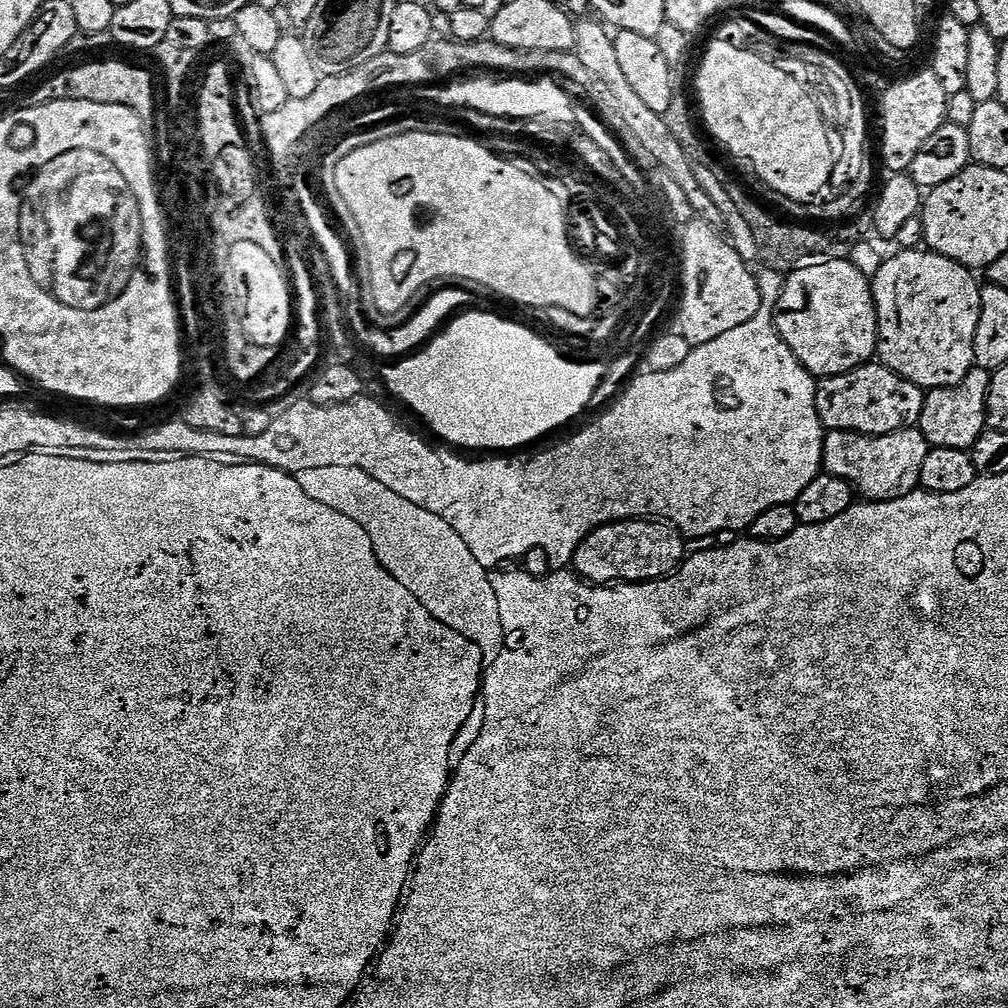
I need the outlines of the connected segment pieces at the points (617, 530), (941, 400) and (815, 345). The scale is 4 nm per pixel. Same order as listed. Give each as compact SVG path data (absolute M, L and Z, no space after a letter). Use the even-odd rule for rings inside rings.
M652 518L617 520L615 524L603 524L602 527L596 528L580 543L571 567L580 579L588 581L593 586L611 586L621 582L645 584L647 580L661 580L684 563L686 559L684 544L686 544L685 537L667 522L657 522Z
M973 366L966 374L966 378L958 382L958 386L934 388L925 395L918 427L929 446L963 452L975 446L978 438L985 432L988 422L986 398L991 381L991 372Z
M830 259L818 266L806 266L797 272L787 273L784 289L776 303L774 319L782 342L786 342L786 346L796 355L796 361L817 378L846 374L861 368L877 355L880 335L872 286L869 277L863 276L851 259Z

